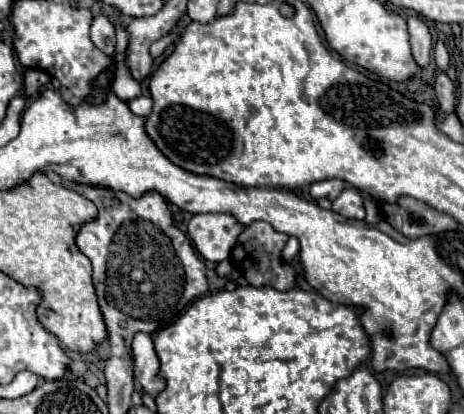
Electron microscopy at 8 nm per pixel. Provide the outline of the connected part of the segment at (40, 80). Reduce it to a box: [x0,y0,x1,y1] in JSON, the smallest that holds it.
[25,70,49,96]

